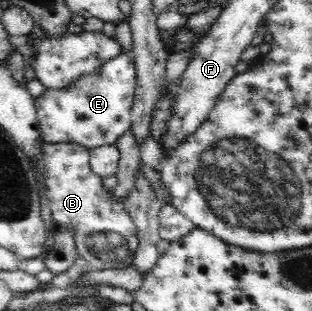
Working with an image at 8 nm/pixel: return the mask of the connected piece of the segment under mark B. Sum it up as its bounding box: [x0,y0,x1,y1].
[39,142,138,269]

